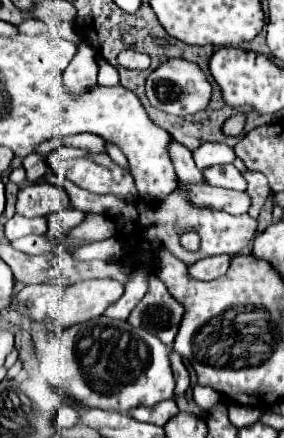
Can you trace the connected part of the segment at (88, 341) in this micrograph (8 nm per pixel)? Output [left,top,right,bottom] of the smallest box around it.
[32,317,172,413]

